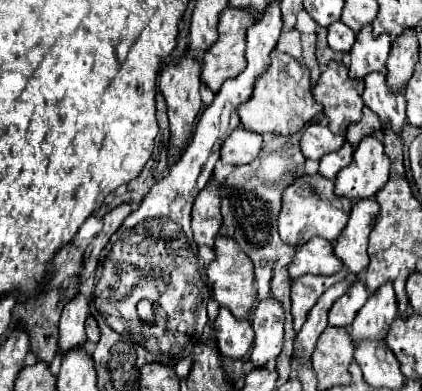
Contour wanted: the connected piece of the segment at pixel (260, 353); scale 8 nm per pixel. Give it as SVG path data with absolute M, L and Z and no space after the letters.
M260 299L254 309L252 329L256 333L250 359L256 367L274 361L282 351L284 339L284 309L278 299Z

